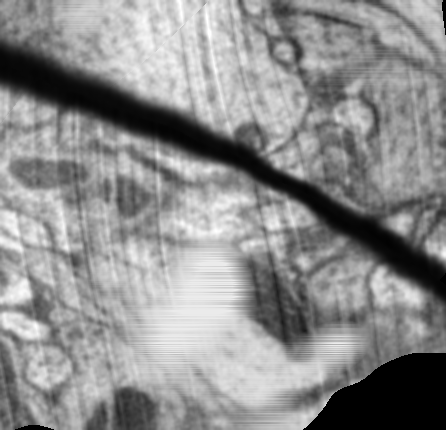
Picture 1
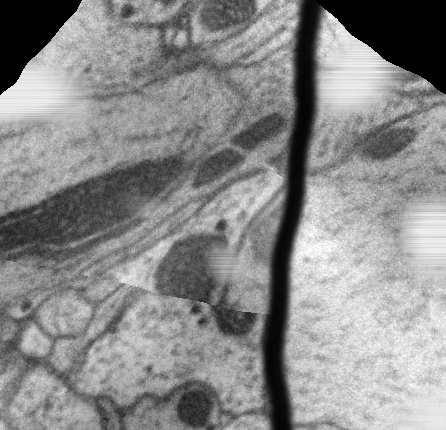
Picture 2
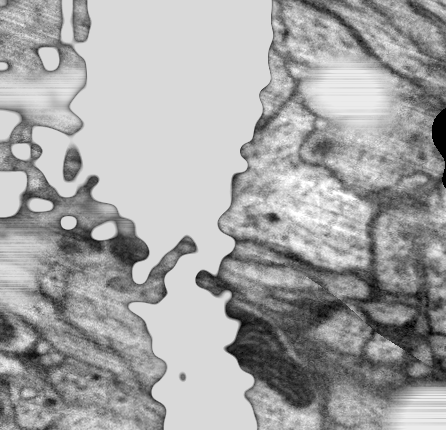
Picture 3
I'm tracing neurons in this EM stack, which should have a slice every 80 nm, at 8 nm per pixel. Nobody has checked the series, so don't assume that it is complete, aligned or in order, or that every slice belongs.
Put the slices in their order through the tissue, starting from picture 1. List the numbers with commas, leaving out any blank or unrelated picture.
1, 3, 2

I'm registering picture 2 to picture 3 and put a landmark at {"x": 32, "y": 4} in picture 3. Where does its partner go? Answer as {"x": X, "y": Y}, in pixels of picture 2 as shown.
{"x": 394, "y": 230}

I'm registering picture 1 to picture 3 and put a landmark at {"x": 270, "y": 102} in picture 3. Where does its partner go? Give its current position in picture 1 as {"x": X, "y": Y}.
{"x": 288, "y": 120}

